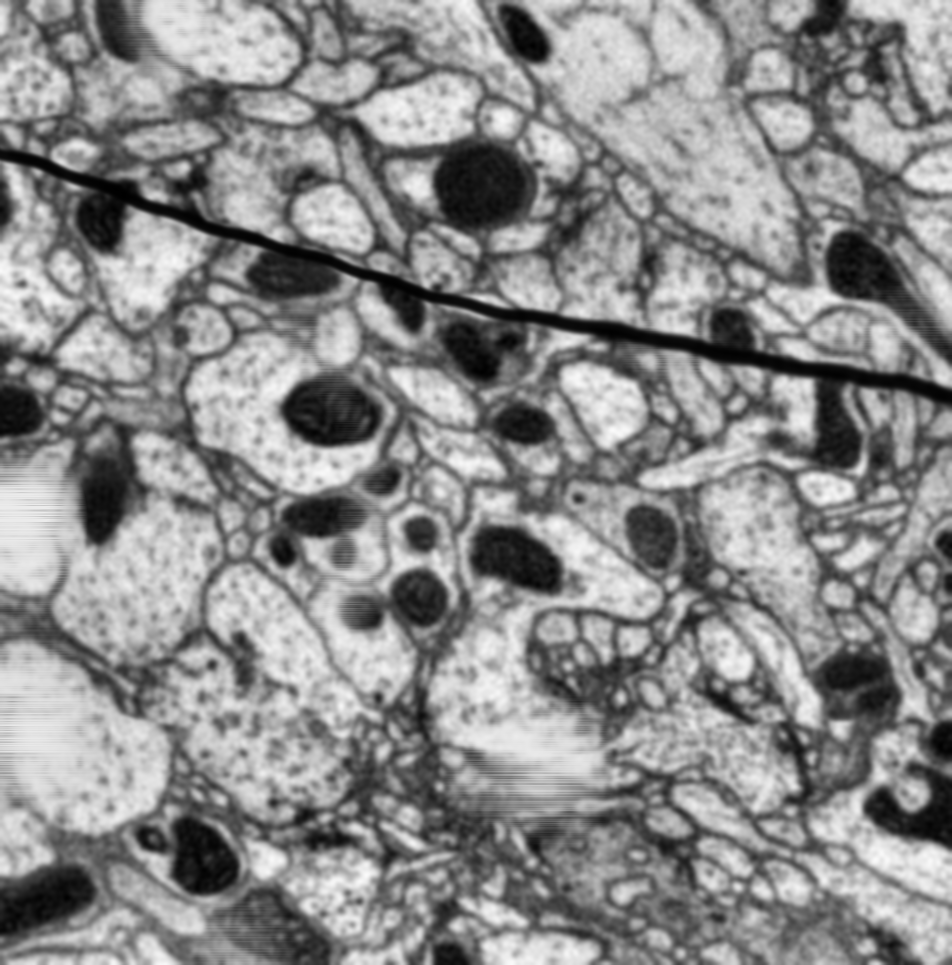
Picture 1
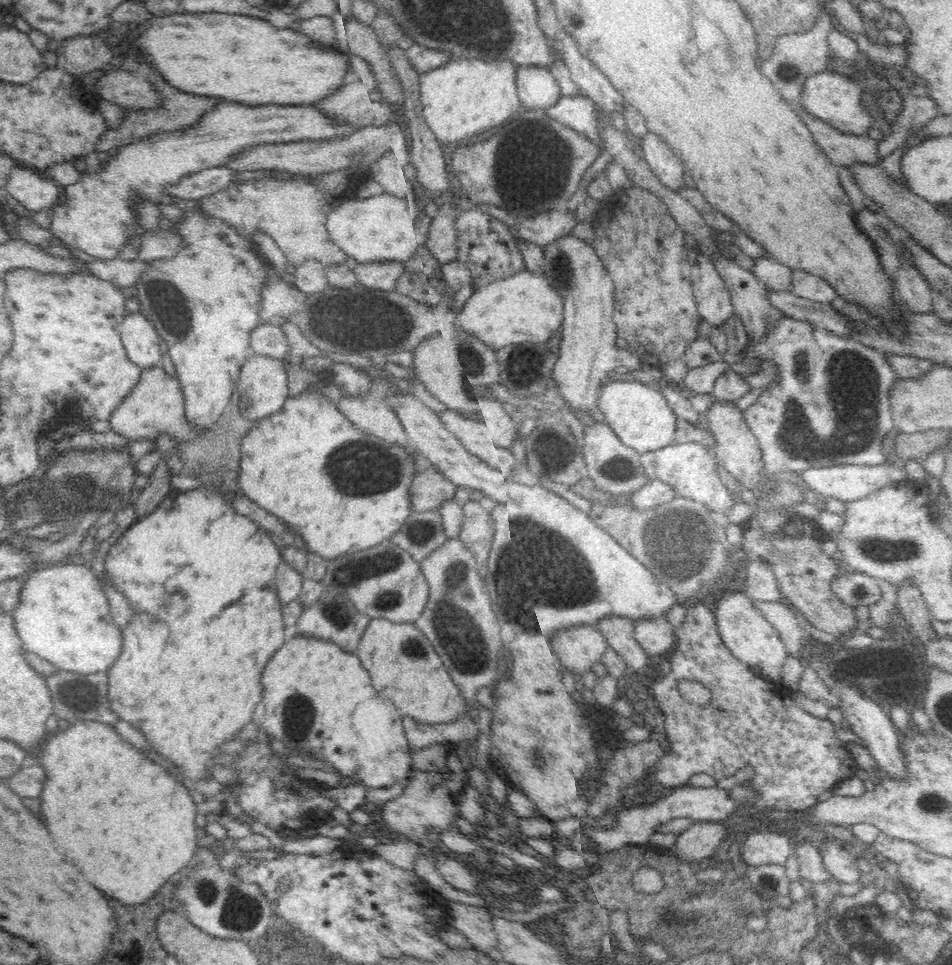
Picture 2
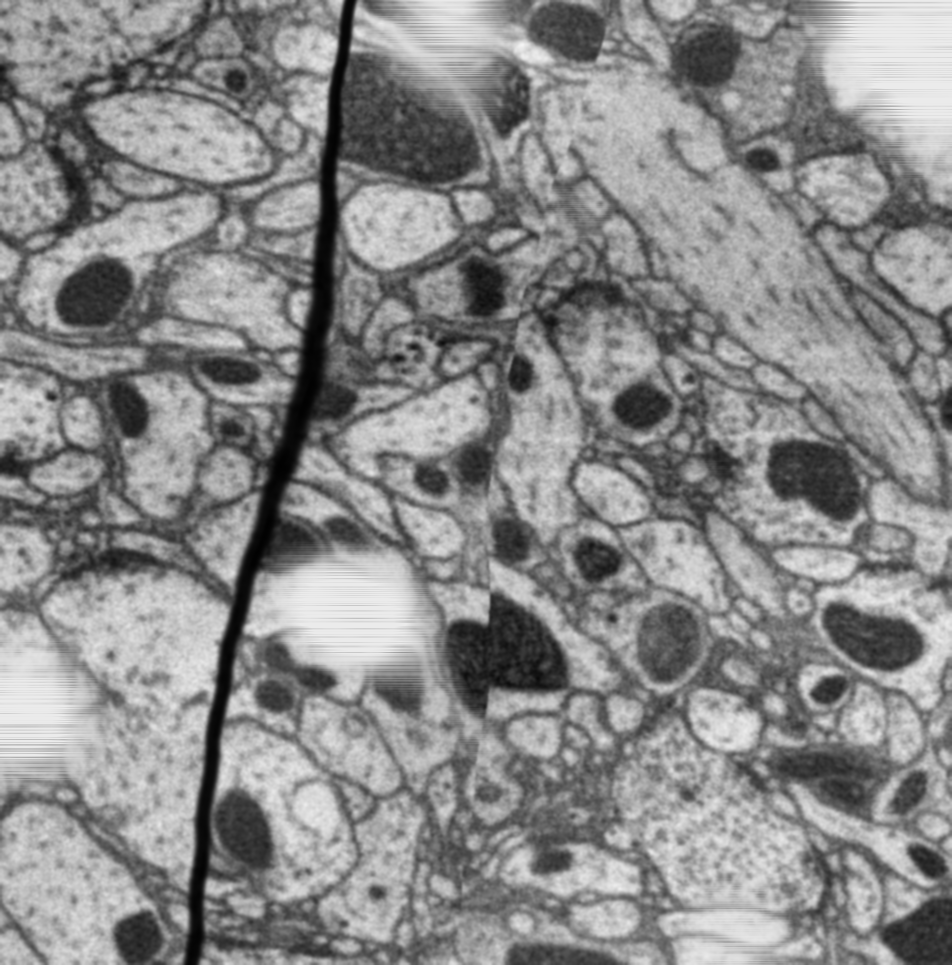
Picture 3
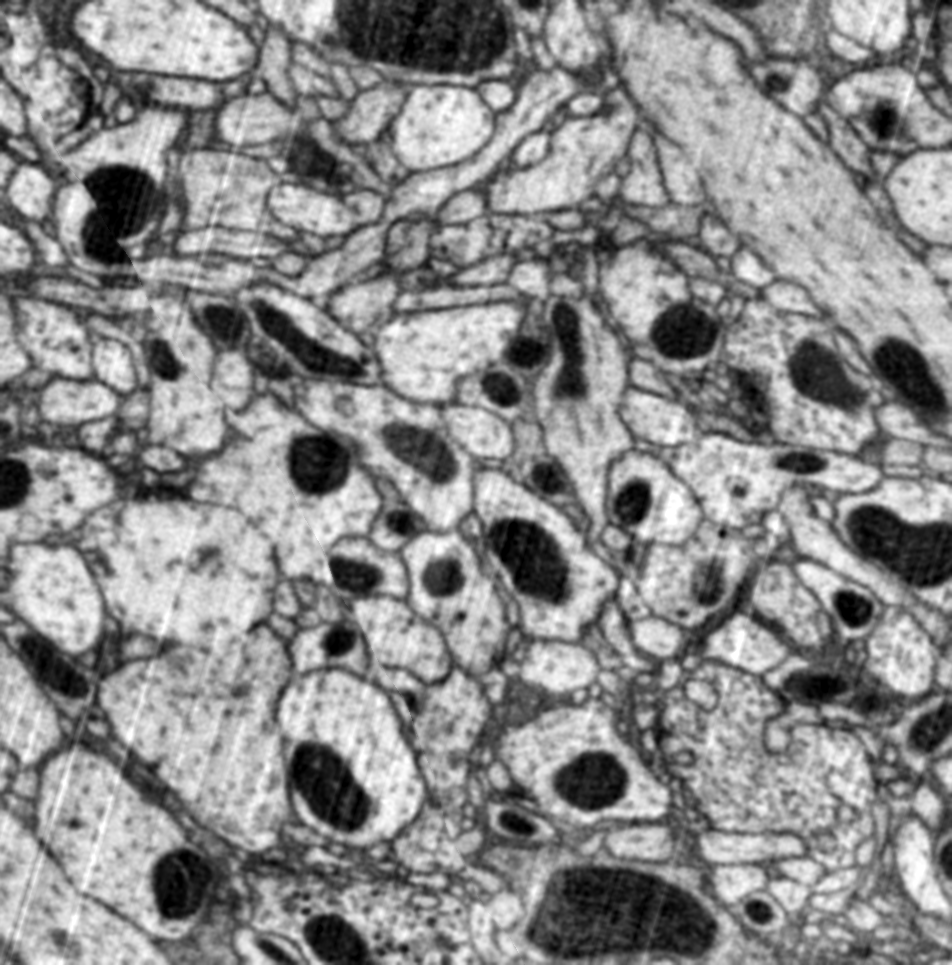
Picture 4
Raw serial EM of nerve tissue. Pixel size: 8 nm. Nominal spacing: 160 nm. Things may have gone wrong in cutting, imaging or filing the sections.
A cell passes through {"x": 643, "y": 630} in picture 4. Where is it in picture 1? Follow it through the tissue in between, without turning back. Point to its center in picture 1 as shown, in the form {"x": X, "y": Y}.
{"x": 633, "y": 640}

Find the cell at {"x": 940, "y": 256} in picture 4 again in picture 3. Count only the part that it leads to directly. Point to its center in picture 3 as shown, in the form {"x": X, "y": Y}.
{"x": 922, "y": 375}

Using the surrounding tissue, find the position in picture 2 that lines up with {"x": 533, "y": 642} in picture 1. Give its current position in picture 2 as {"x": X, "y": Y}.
{"x": 566, "y": 652}

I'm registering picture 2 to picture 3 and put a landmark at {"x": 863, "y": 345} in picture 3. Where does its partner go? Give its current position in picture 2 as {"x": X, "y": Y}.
{"x": 879, "y": 254}

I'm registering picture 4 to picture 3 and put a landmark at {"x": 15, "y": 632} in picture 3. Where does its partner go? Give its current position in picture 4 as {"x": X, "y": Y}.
{"x": 56, "y": 566}

